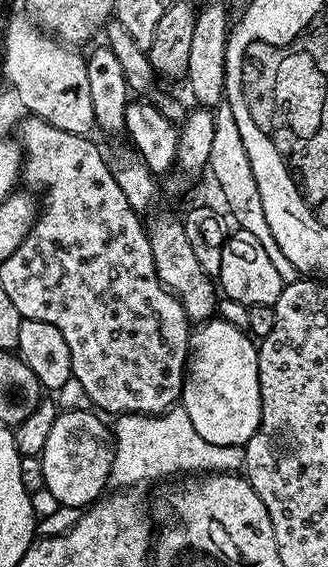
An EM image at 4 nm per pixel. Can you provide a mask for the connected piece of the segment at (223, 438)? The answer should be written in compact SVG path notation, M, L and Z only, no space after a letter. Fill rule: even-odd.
M212 317L192 330L187 369L183 376L181 406L189 413L193 429L218 447L243 447L259 428L261 421L261 385L259 384L259 349L256 340L244 328L225 319Z

